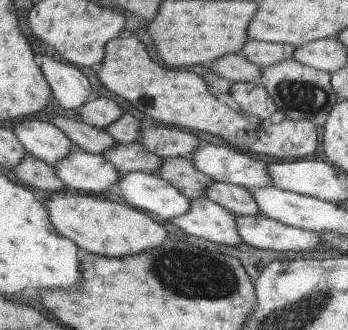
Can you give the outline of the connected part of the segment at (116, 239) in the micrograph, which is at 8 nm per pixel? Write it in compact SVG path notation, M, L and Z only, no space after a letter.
M56 192L45 202L52 225L62 236L73 240L83 253L90 252L109 257L130 256L162 246L168 238L168 232L162 224L152 220L146 211L126 202L102 200L88 194L74 196L72 192Z

